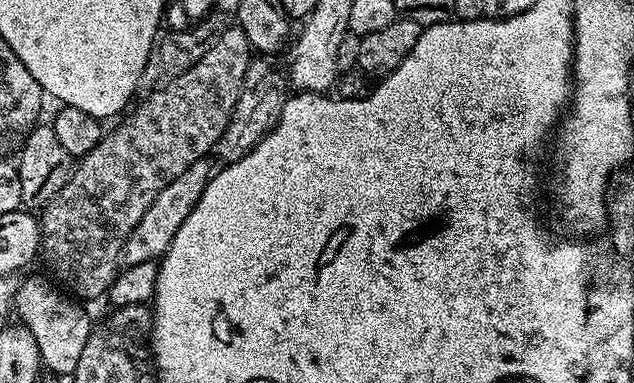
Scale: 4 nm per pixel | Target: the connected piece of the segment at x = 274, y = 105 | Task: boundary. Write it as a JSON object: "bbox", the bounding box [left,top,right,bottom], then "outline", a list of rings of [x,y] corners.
{"bbox":[215,58,290,165],"outline":[[[256,58],[249,64],[244,79],[244,90],[234,106],[222,138],[216,143],[215,155],[220,155],[225,165],[238,162],[246,154],[250,154],[250,150],[254,150],[254,146],[258,146],[258,142],[262,142],[264,136],[270,135],[280,120],[284,101],[290,92],[290,84],[285,73],[283,76],[280,72],[272,72],[271,66],[264,60],[267,59]]]}

